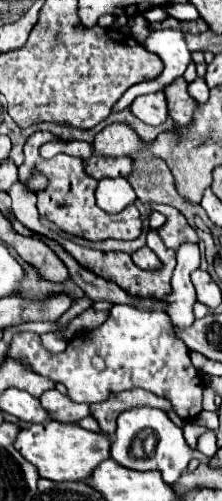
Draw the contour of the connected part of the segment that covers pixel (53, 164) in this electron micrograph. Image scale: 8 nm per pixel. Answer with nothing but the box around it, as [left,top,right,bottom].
[19,130,141,242]

